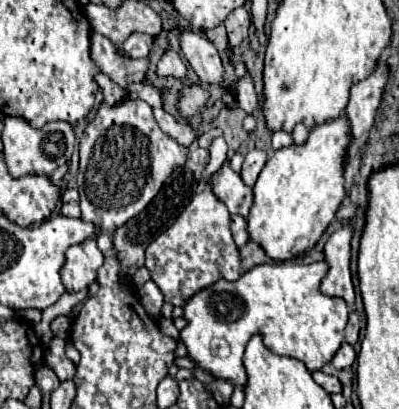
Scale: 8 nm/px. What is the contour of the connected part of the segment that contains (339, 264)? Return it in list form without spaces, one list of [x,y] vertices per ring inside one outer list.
[[[345,224],[325,244],[325,260],[329,264],[327,276],[321,280],[321,292],[327,296],[339,296],[349,306],[355,302],[355,286],[351,278],[351,238],[353,226]]]

